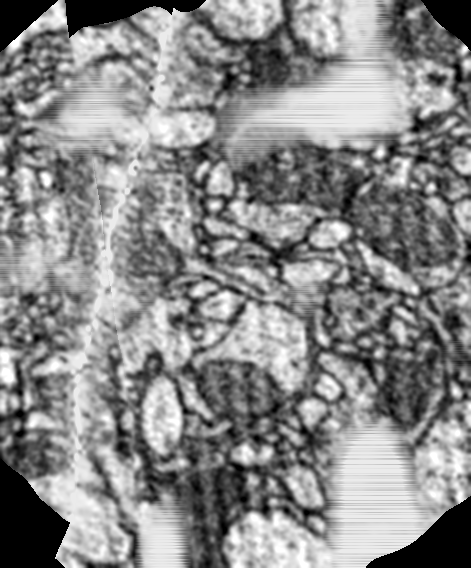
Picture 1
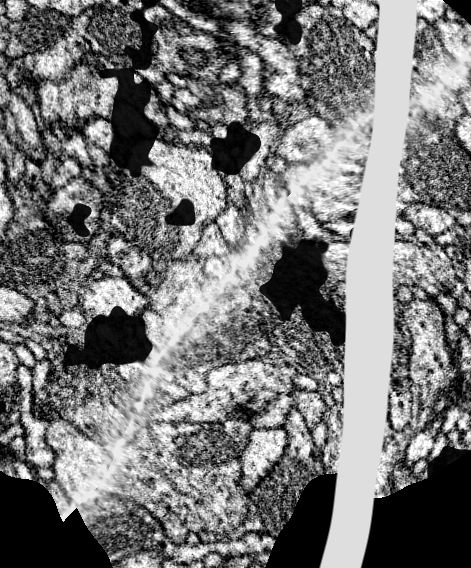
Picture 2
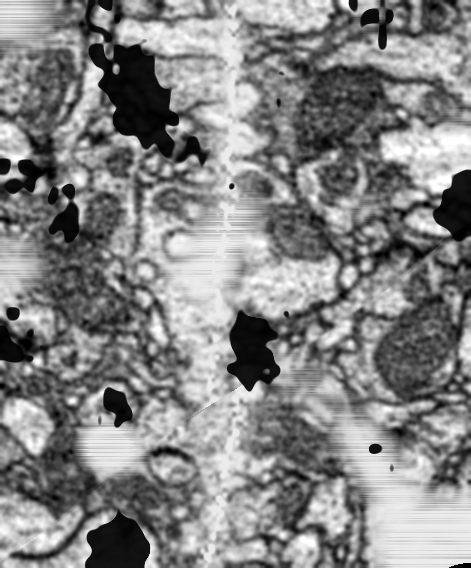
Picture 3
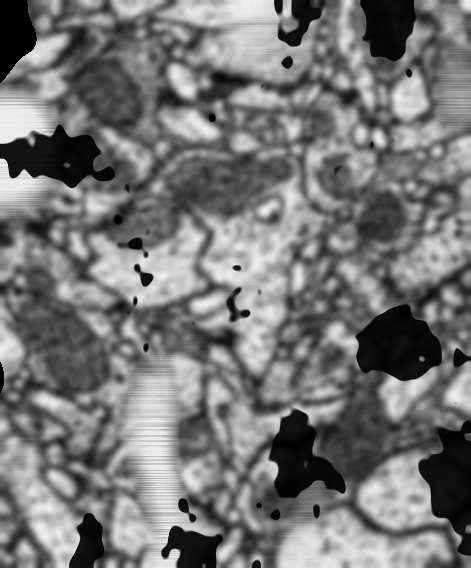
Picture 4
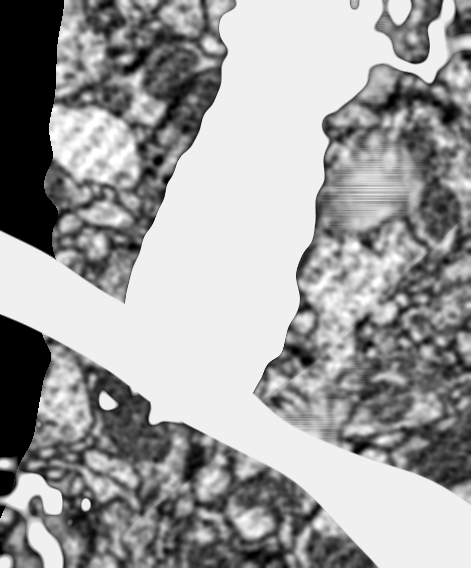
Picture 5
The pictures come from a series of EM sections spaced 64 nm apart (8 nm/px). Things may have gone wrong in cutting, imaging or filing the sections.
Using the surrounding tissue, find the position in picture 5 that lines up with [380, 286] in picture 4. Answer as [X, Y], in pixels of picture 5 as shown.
[446, 360]

